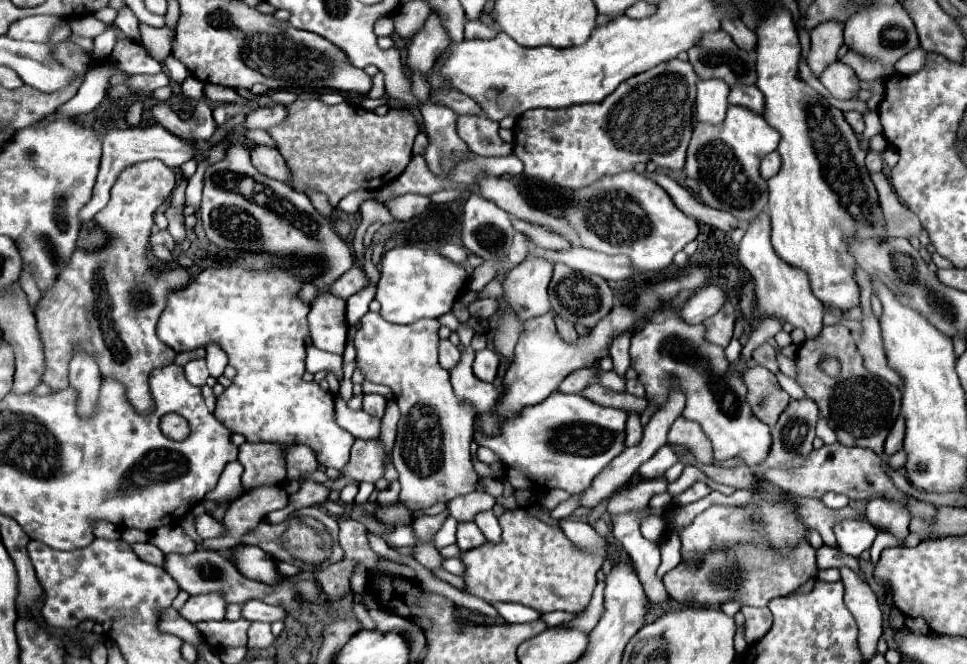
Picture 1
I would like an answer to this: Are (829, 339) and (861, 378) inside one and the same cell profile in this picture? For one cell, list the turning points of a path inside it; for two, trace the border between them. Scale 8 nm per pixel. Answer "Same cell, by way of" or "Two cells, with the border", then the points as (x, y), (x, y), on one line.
Same cell, by way of (847, 367), (858, 380)

